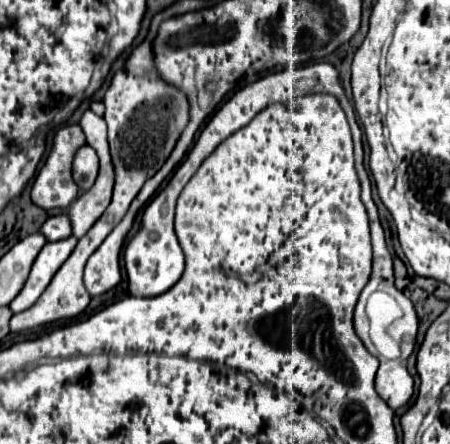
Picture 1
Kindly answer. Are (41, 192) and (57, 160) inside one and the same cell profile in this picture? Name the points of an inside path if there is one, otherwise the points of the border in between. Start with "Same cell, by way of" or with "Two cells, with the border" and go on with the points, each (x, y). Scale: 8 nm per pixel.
Same cell, by way of (48, 175)

